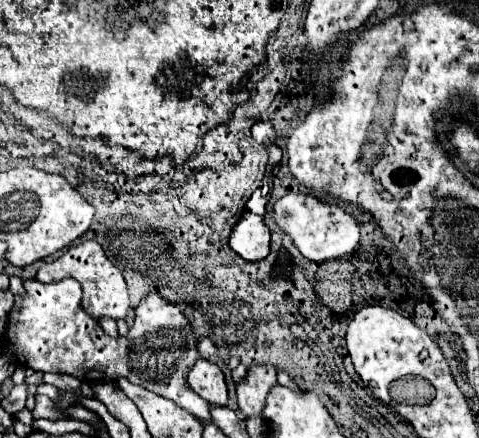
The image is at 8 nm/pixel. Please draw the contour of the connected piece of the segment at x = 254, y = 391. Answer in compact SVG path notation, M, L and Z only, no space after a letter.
M271 364L251 366L245 378L237 384L237 402L239 410L249 418L253 414L261 414L265 406L267 392L277 382L277 368Z

